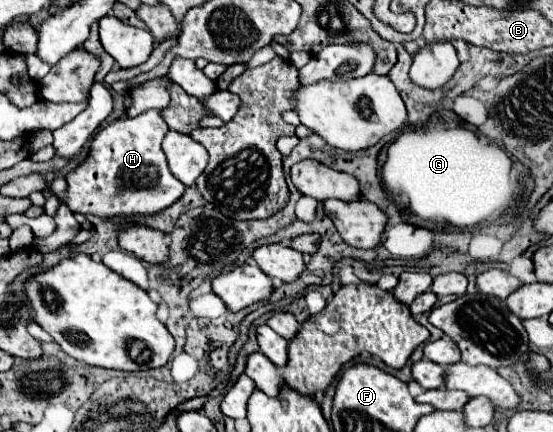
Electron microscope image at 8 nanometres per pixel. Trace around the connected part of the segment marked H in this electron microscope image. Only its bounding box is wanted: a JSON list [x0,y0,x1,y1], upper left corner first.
[55,111,185,219]

